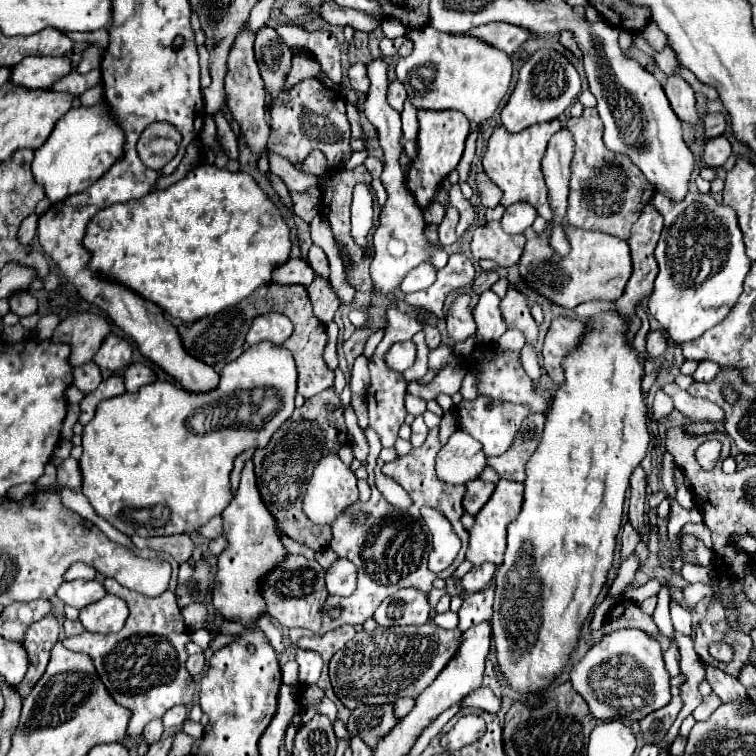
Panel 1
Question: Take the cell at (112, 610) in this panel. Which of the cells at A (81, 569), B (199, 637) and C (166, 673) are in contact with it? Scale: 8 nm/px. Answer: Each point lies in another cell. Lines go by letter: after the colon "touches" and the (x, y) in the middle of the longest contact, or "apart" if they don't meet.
A: apart
B: apart
C: touches (125, 621)

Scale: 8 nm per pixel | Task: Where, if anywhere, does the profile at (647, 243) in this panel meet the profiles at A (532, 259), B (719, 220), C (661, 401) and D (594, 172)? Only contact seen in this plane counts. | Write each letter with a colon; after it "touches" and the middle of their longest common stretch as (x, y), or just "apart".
A: touches (631, 271)
B: touches (656, 244)
C: apart
D: touches (637, 219)

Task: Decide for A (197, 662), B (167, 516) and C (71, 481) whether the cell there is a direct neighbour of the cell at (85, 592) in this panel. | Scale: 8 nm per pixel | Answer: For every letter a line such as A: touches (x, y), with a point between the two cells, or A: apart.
A: apart
B: apart
C: apart

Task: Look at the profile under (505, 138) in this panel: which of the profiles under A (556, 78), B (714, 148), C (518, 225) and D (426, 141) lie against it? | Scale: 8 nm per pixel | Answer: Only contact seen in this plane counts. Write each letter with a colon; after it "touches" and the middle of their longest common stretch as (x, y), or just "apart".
A: touches (527, 127)
B: apart
C: touches (527, 202)
D: apart

